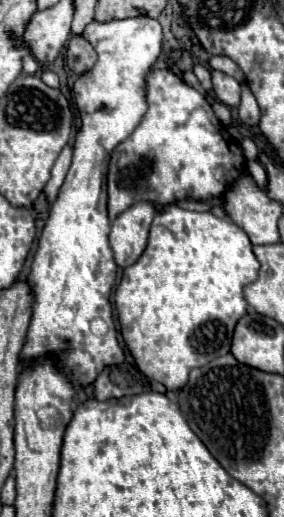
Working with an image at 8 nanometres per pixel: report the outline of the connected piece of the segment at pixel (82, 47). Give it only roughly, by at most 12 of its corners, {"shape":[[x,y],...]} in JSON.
{"shape":[[84,36],[70,38],[66,64],[84,74],[96,52]]}

